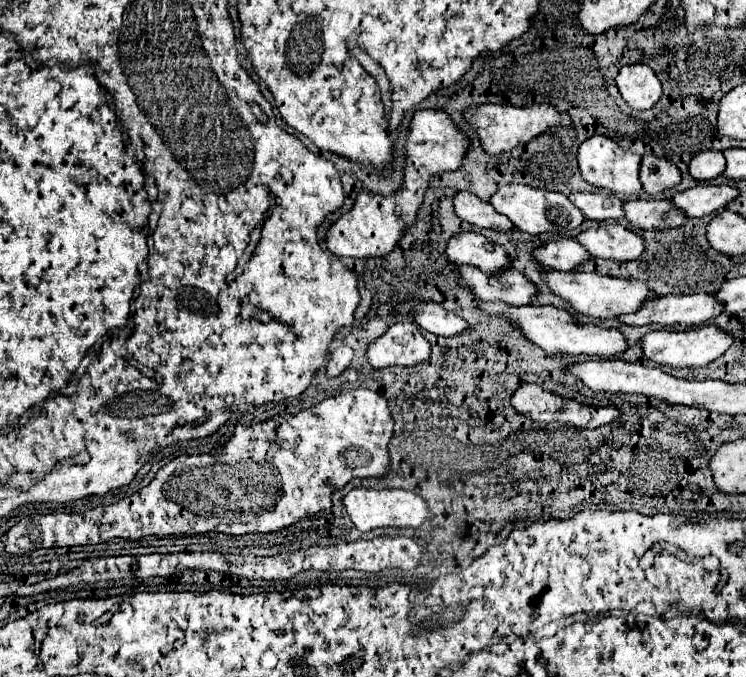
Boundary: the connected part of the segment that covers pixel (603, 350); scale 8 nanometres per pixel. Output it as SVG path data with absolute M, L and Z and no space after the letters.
M477 302L483 312L489 314L501 314L507 316L511 322L515 322L523 334L535 342L539 348L551 354L589 354L589 356L603 356L613 358L627 350L627 338L621 334L619 328L605 328L597 324L579 324L567 310L559 310L555 306L507 306L503 302Z

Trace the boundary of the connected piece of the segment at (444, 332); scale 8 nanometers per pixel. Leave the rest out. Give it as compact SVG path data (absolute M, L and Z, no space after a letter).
M421 302L415 306L415 322L437 336L455 336L469 328L461 316L445 310L435 302Z

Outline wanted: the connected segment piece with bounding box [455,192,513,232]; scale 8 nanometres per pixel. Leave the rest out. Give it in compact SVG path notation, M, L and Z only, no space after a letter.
M459 192L459 196L455 196L455 214L479 228L499 232L513 230L513 222L507 220L507 216L499 214L489 202L483 202L477 196L471 196L469 192Z

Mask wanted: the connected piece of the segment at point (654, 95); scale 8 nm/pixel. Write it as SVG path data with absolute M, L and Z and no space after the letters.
M647 64L623 66L619 70L615 82L617 82L617 88L619 88L623 100L633 110L653 108L663 94L659 78L655 76L655 72Z

